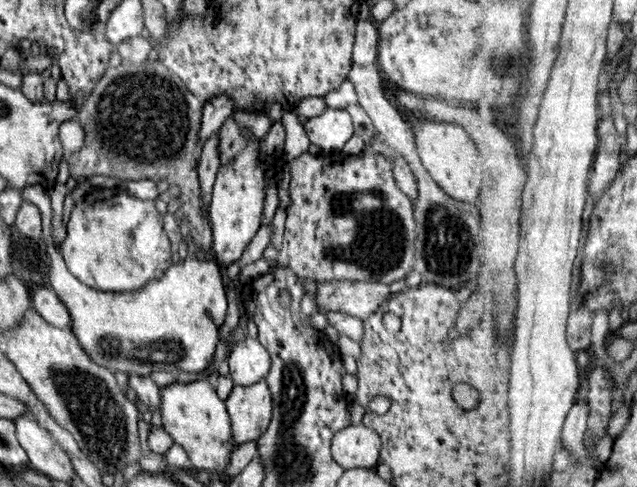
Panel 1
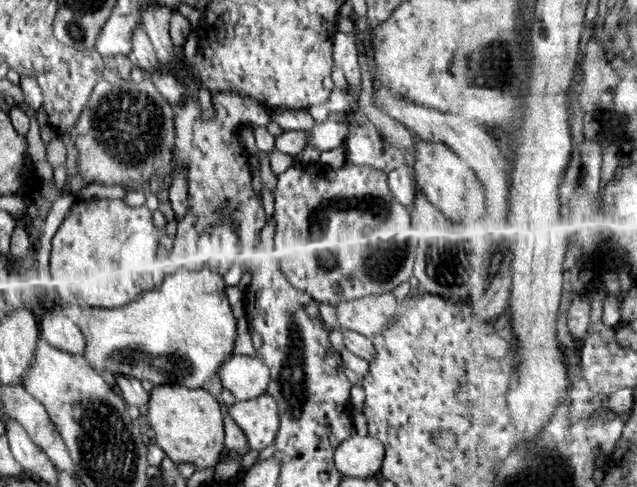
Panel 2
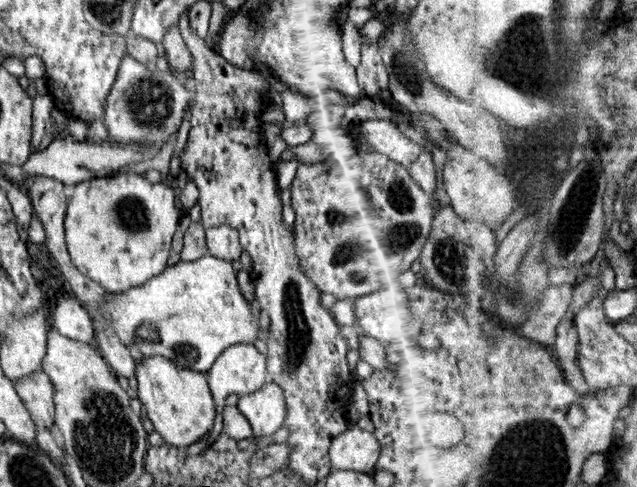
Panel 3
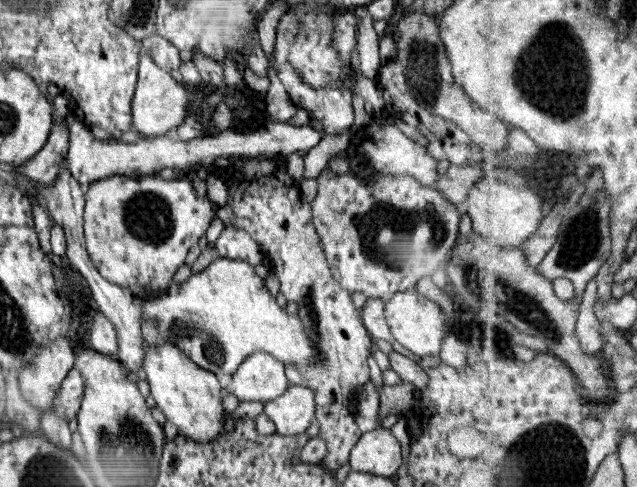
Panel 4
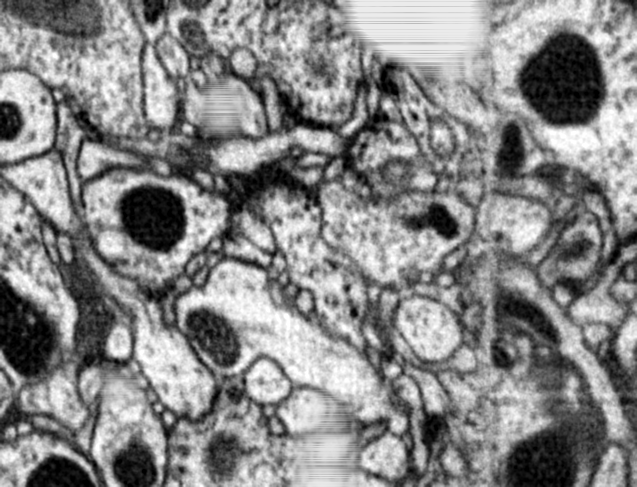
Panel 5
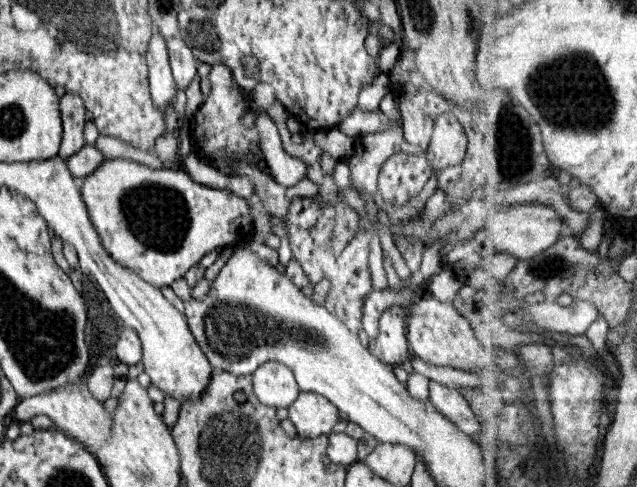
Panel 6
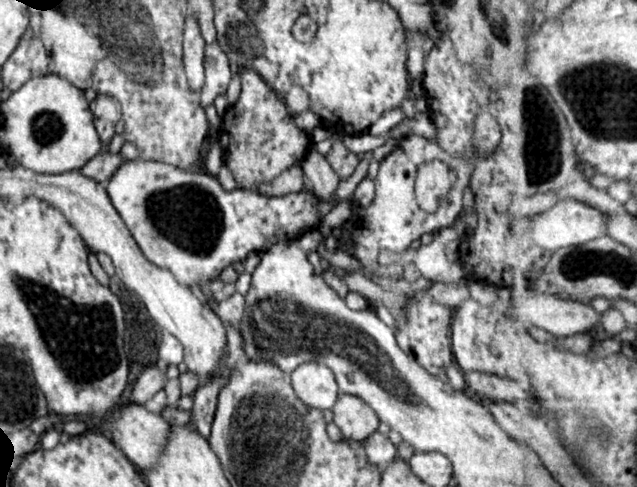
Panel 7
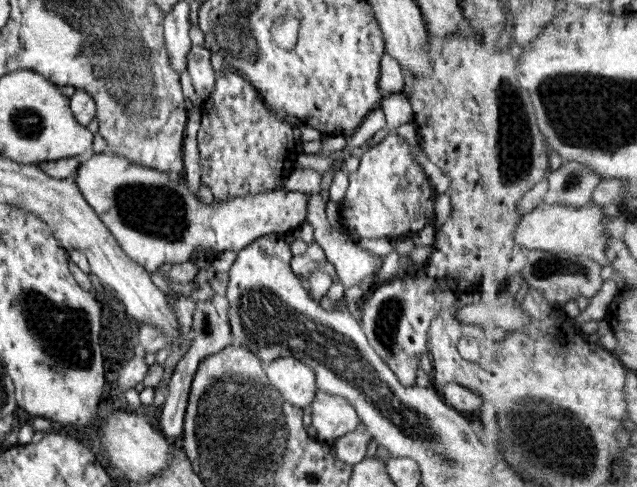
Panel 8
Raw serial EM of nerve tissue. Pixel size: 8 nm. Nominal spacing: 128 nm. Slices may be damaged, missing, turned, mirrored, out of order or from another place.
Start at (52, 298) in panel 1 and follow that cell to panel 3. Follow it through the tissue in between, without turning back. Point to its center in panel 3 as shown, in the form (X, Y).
(69, 317)

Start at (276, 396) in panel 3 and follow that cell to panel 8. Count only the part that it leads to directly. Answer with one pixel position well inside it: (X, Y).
(333, 417)

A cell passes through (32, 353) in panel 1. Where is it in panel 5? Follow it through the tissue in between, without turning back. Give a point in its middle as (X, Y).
(130, 445)

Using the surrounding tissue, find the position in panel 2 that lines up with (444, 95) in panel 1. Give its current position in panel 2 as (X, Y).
(422, 100)

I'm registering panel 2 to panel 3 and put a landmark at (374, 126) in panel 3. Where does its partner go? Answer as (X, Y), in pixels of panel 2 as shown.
(363, 143)

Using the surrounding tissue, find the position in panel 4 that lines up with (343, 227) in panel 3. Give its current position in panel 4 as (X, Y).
(355, 227)

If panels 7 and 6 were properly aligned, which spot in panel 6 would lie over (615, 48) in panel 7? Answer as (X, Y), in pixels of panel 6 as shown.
(589, 52)

